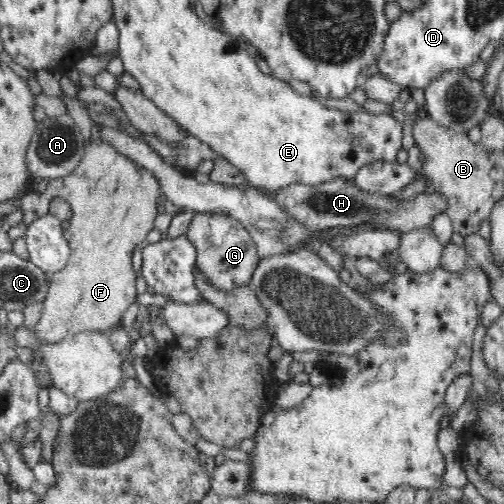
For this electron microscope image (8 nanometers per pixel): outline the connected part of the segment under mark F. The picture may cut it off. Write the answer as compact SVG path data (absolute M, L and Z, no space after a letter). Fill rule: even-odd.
M90 138L84 142L80 162L68 176L50 180L43 193L31 190L21 197L22 224L29 225L34 219L40 218L48 210L49 201L55 197L66 199L71 206L72 237L69 240L70 256L64 268L51 275L41 316L34 326L34 340L42 346L60 344L66 338L82 332L97 333L115 328L122 321L122 314L137 297L137 250L148 232L154 228L154 220L158 214L156 207L164 198L164 192L158 177L152 171L138 165L136 161L130 161L130 157L116 153L116 149L108 141Z

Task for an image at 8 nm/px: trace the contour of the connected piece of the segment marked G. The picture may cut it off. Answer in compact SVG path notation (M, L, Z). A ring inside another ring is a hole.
M216 211L196 213L190 221L187 234L197 249L195 266L205 276L208 284L224 292L250 285L251 275L260 259L249 231L238 219Z

